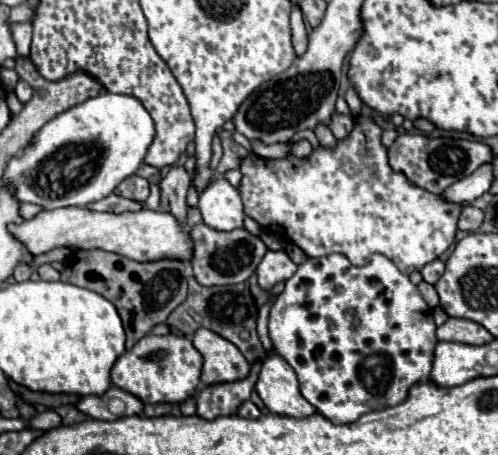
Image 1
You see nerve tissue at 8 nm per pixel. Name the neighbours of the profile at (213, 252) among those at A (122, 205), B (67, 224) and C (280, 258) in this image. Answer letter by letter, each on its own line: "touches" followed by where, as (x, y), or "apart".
A: apart
B: touches (192, 244)
C: touches (259, 262)

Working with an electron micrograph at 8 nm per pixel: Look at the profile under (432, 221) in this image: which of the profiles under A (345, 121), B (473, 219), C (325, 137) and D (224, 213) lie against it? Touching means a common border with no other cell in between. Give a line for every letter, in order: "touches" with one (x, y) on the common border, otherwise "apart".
A: touches (349, 132)
B: touches (458, 217)
C: touches (328, 147)
D: touches (242, 201)

